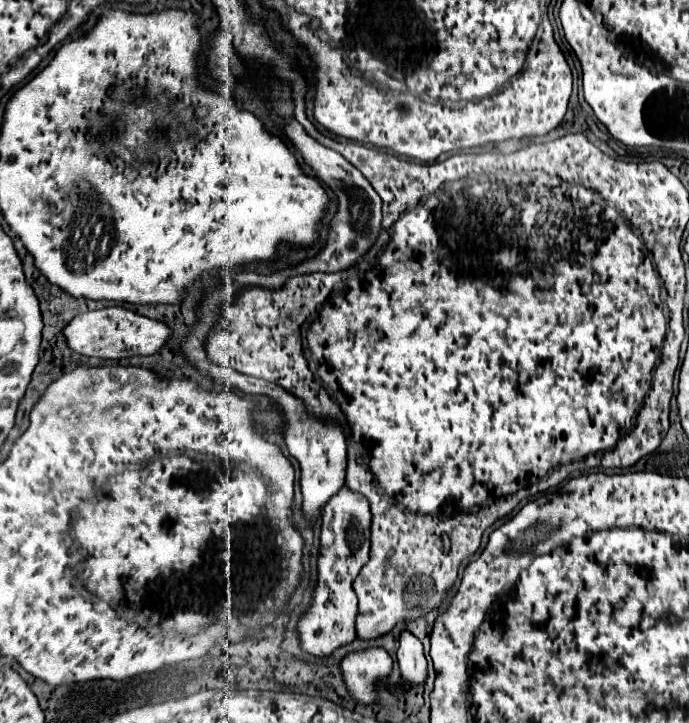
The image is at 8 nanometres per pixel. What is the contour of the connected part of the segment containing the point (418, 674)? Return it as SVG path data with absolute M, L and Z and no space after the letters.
M402 627L402 633L400 633L398 665L400 665L402 677L408 683L426 681L426 657L424 657L422 641L418 637L414 637L406 627Z

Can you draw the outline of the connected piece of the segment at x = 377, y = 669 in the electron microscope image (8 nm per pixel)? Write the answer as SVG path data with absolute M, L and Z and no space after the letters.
M368 647L364 651L350 651L346 653L346 657L342 659L342 673L344 673L344 681L348 683L348 691L350 695L358 701L358 703L372 703L376 697L376 679L378 677L386 677L392 669L392 659L386 653L384 647Z

